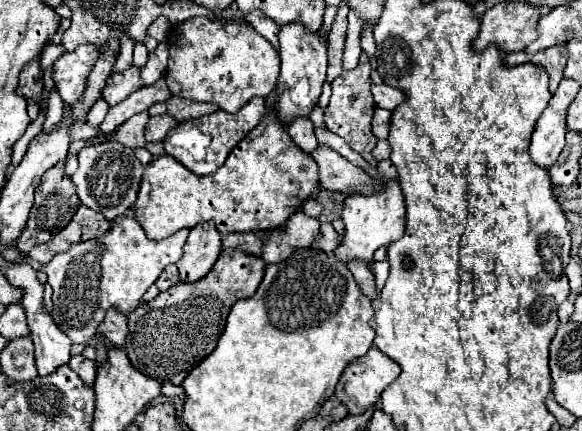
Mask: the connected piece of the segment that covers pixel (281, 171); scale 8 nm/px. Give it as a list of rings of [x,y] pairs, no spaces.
[[[272,92],[266,98],[266,116],[244,140],[240,140],[240,144],[236,144],[224,166],[214,174],[196,176],[168,154],[154,158],[144,168],[132,212],[150,240],[162,240],[180,228],[192,228],[210,220],[214,220],[222,236],[230,232],[278,228],[286,224],[308,196],[320,190],[318,164],[308,154],[300,152],[288,132],[280,126],[274,116],[274,98]]]

